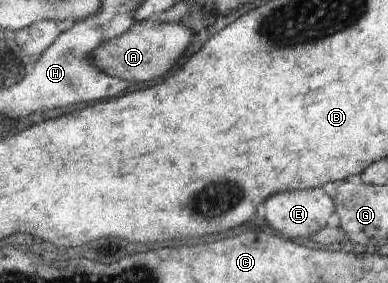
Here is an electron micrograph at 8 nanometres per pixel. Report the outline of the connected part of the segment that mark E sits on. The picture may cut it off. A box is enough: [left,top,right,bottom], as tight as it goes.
[264,188,335,239]

